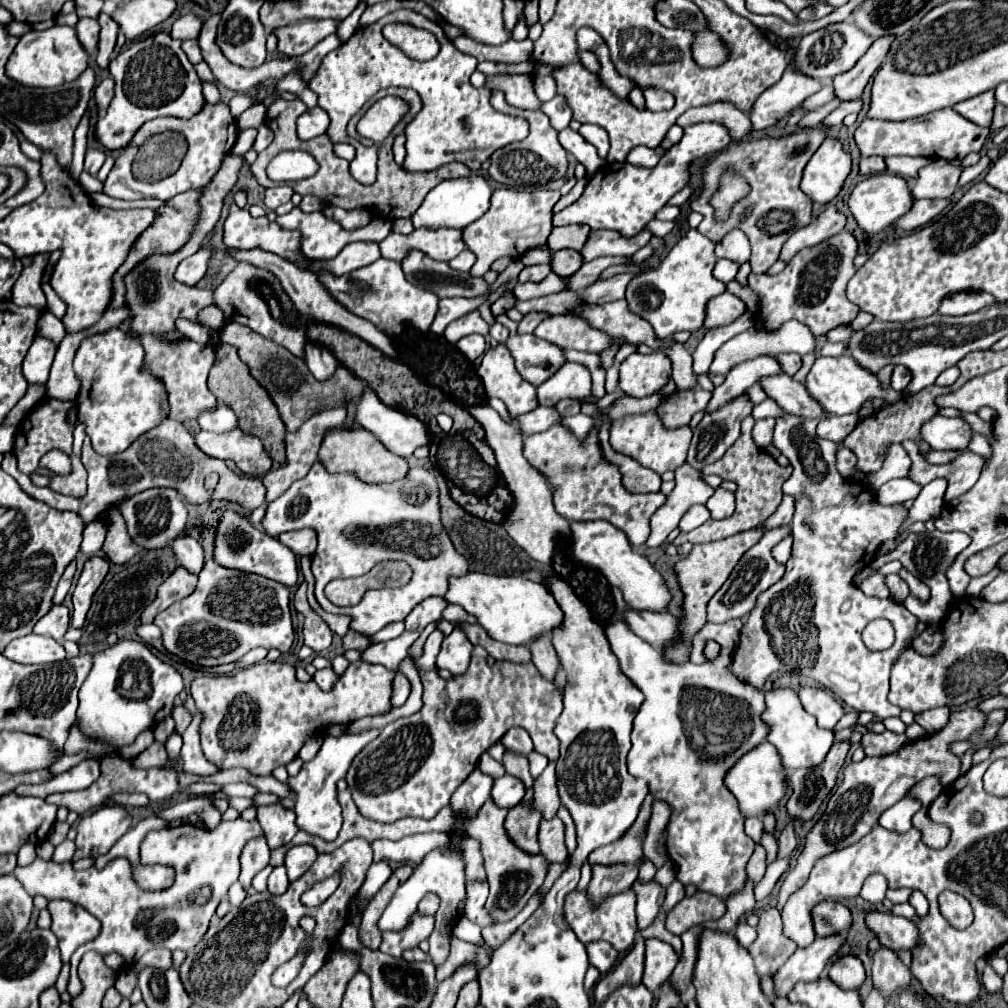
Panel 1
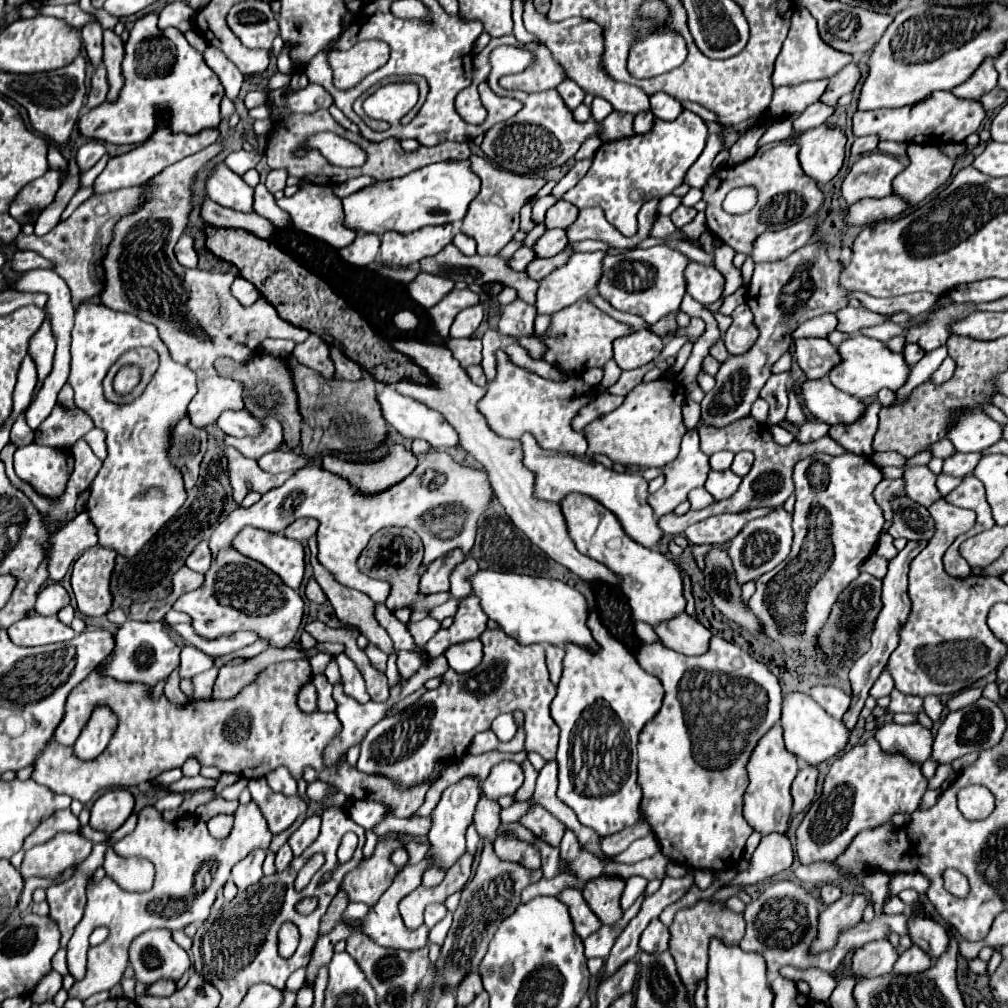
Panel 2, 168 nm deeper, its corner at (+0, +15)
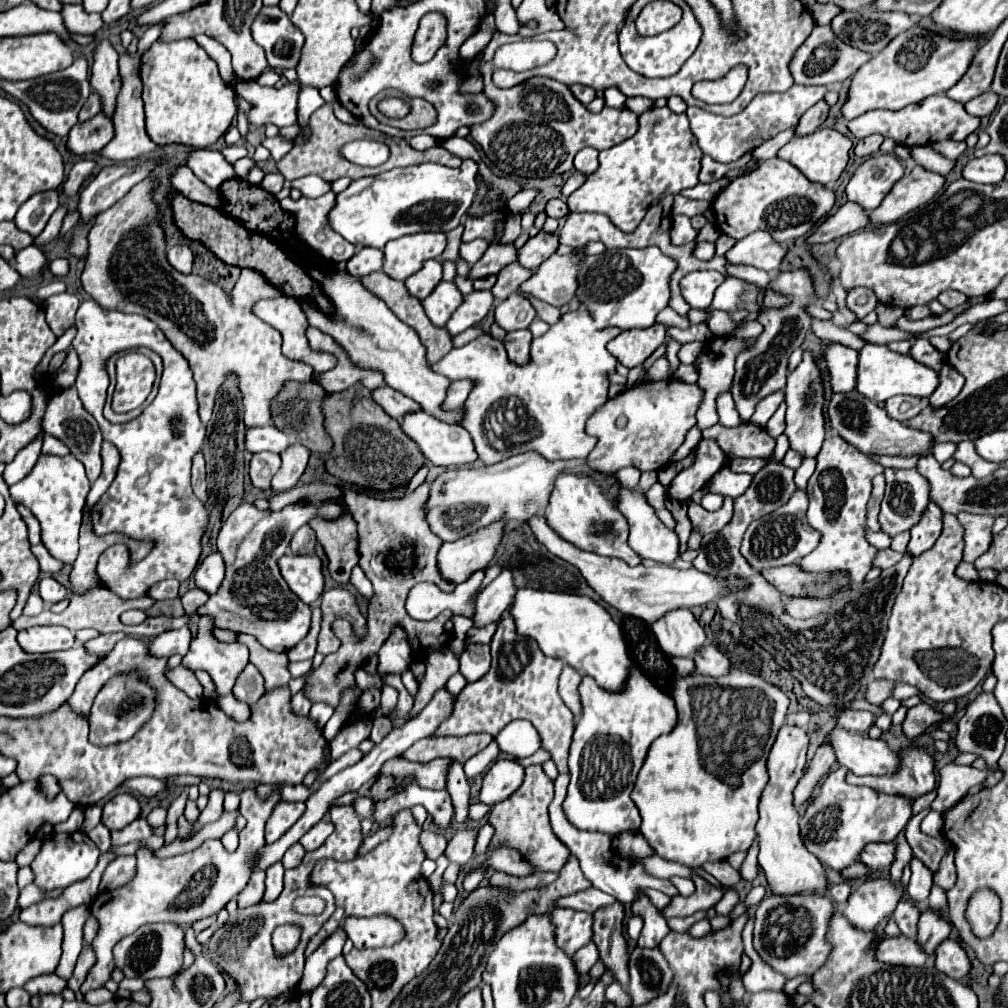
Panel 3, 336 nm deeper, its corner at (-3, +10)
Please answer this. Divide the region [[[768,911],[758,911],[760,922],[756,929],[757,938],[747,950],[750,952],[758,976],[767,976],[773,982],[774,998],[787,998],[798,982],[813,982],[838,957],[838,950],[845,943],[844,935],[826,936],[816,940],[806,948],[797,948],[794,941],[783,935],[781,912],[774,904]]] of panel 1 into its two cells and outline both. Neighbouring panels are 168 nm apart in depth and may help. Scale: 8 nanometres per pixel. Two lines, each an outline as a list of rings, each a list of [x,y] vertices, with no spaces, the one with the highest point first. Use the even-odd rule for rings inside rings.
[[[774,904],[770,907],[768,911],[758,911],[760,922],[755,928],[757,938],[747,948],[758,976],[767,978],[771,978],[797,950],[794,941],[783,935],[781,912]]]
[[[844,935],[826,936],[816,940],[806,948],[796,952],[771,975],[774,998],[787,998],[788,993],[798,982],[813,982],[838,957],[838,950],[845,943]]]

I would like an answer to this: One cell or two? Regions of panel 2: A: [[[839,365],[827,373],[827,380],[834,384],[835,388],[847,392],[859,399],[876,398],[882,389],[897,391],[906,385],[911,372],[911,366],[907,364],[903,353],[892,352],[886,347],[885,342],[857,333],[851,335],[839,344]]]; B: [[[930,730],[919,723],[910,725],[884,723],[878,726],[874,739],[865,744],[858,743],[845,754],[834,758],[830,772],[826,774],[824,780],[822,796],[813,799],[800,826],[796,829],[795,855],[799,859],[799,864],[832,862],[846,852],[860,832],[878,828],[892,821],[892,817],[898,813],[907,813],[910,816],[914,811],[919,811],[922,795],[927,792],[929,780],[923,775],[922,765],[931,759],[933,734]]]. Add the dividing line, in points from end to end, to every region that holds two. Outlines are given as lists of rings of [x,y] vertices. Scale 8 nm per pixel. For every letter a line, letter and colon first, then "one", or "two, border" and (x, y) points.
A: one
B: two, border (872, 739), (884, 752), (890, 754), (902, 753), (911, 762), (921, 766)

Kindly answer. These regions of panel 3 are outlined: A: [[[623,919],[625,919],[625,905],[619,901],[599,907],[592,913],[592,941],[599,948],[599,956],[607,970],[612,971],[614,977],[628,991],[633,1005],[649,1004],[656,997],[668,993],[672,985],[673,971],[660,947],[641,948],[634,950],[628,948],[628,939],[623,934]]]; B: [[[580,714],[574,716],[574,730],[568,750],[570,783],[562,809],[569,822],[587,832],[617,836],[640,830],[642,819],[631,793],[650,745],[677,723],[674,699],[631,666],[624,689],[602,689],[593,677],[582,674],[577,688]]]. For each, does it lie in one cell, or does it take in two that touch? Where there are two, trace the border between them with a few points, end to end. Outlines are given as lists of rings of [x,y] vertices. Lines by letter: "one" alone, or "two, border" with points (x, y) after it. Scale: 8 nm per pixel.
A: two, border (630, 950), (627, 966), (629, 975), (628, 991)
B: one

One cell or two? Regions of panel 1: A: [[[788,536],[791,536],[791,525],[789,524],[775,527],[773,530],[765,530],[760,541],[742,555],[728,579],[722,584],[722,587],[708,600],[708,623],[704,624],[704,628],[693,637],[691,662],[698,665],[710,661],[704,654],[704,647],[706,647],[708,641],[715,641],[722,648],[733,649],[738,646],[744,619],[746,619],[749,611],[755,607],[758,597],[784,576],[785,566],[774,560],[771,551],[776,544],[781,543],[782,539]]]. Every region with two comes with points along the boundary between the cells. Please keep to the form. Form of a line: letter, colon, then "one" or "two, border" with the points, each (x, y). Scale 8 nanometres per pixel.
A: two, border (743, 619), (739, 617), (731, 618), (721, 623), (708, 623)

